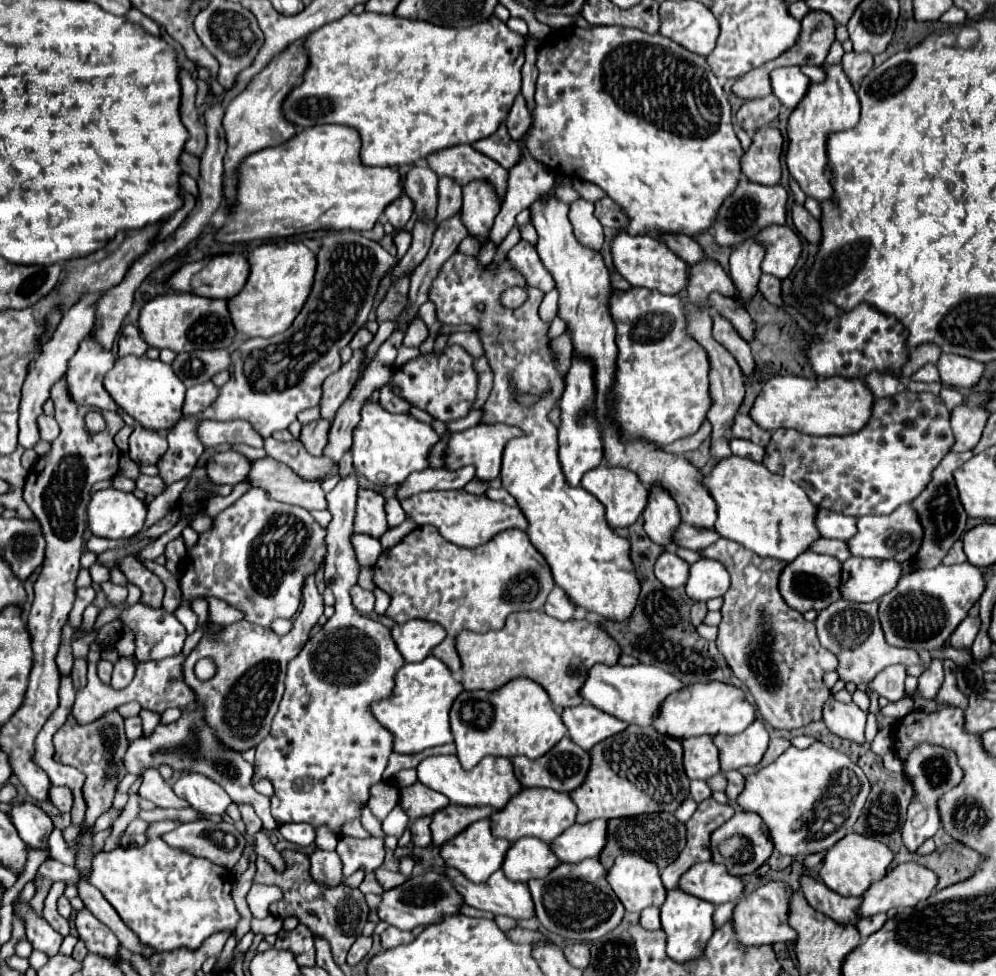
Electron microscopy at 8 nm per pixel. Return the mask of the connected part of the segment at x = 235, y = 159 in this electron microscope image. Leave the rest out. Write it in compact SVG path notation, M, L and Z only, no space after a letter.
M300 39L294 45L290 45L282 55L278 55L270 63L270 67L266 67L262 73L258 73L250 81L250 85L228 105L228 109L224 113L224 119L222 119L224 139L226 139L226 145L228 145L226 155L224 155L226 205L230 203L230 195L234 195L232 175L236 173L238 163L254 151L260 151L264 147L280 145L280 143L288 141L290 137L294 137L294 133L296 133L294 125L288 123L282 115L282 101L290 93L292 87L302 83L302 75L306 71L306 65L308 65L308 55L306 55L306 49L302 49L302 39Z

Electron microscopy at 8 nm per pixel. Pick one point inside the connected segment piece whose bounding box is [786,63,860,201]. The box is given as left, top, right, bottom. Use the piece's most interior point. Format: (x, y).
(832, 105)

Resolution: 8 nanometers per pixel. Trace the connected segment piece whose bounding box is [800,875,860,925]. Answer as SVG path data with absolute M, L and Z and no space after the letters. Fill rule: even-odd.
M808 875L800 877L800 885L802 885L802 893L804 893L806 901L816 911L822 911L824 915L830 915L838 923L856 925L856 921L858 921L856 911L858 911L858 905L860 905L858 897L838 895L838 893L830 891L820 879L814 879L814 877L808 877Z

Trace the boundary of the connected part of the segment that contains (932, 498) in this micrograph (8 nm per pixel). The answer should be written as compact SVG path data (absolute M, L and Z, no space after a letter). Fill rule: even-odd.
M972 451L966 453L948 453L942 463L932 471L932 481L926 485L926 489L918 495L918 499L914 499L914 503L910 503L914 507L914 511L918 513L918 519L922 523L924 529L924 537L922 537L922 547L918 549L918 555L914 559L914 567L916 569L932 569L936 565L942 563L942 559L946 557L948 549L962 537L964 529L966 529L966 521L968 515L958 499L958 491L954 487L954 471L972 457Z

